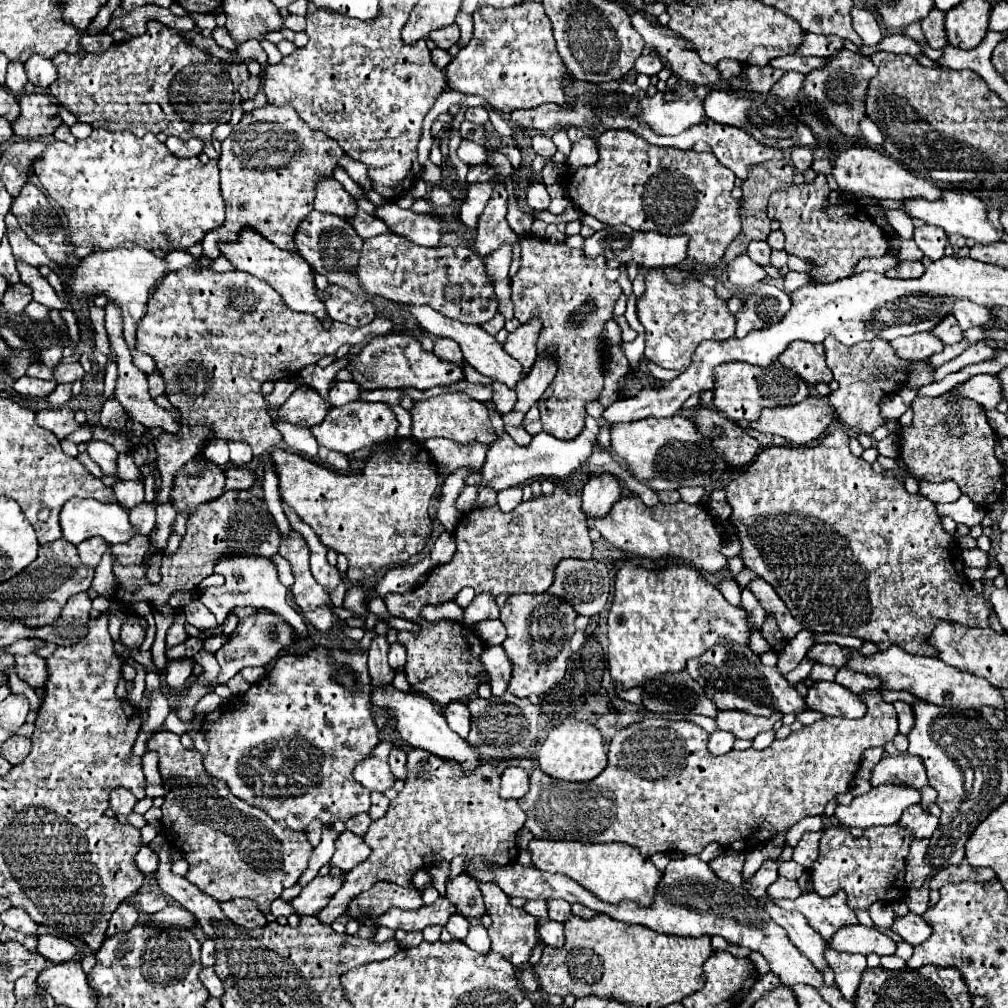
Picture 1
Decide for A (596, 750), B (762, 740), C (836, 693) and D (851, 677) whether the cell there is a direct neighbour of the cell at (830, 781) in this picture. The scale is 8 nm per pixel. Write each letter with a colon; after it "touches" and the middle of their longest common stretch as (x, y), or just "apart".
A: touches (572, 780)
B: touches (764, 748)
C: touches (849, 717)
D: touches (868, 689)

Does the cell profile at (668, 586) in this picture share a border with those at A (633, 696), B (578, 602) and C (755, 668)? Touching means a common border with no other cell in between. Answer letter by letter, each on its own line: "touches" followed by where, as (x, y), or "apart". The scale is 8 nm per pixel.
A: touches (625, 687)
B: touches (611, 590)
C: touches (713, 646)

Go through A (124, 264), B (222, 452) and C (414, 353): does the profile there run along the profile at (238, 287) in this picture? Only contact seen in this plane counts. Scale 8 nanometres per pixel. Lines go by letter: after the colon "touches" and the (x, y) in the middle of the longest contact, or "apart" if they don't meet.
A: touches (152, 292)
B: touches (213, 439)
C: touches (381, 334)

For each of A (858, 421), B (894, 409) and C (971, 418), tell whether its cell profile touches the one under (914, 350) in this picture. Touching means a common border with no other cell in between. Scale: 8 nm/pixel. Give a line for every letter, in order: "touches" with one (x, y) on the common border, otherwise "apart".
A: touches (903, 359)
B: apart
C: apart

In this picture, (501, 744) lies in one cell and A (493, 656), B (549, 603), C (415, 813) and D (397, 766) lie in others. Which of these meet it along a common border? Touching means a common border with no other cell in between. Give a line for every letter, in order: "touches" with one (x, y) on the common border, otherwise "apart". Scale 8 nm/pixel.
A: touches (500, 695)
B: touches (517, 695)
C: touches (488, 760)
D: apart

